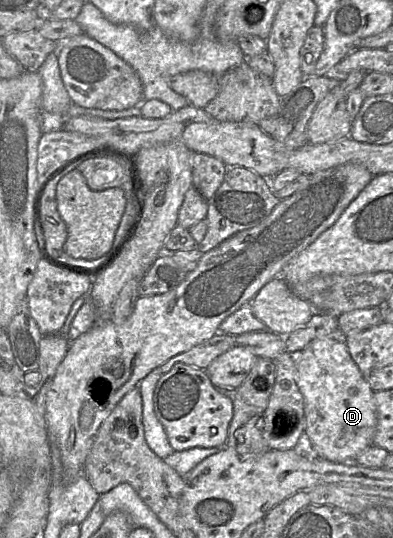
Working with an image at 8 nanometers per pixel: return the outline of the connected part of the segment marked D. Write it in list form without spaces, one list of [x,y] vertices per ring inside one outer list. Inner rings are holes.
[[[339,331],[335,335],[316,339],[296,355],[297,384],[304,398],[306,419],[305,439],[298,449],[303,453],[314,453],[333,463],[354,462],[361,452],[373,445],[377,425],[375,392],[353,360],[345,337]]]

